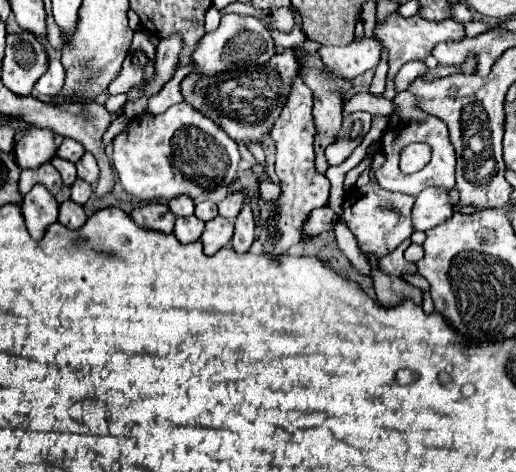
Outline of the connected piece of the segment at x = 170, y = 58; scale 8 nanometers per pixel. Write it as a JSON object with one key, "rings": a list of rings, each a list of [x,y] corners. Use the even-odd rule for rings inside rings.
{"rings":[[[170,34],[166,38],[160,38],[160,44],[156,48],[156,78],[152,82],[148,82],[144,88],[140,90],[130,90],[128,92],[128,100],[140,98],[140,96],[152,96],[156,94],[178,70],[178,56],[182,52],[182,36],[178,34]]]}

